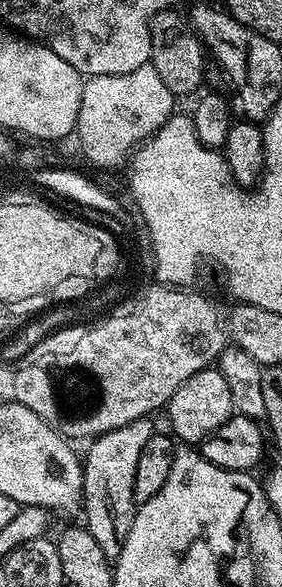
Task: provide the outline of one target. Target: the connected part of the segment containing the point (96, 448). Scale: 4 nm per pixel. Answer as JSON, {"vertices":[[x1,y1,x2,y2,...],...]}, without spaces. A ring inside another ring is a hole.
{"vertices":[[149,417,132,420,132,424,124,424,107,434,99,434,89,443,90,451,82,462,82,504,81,513,86,513,84,525,92,532,96,544,104,556,117,560,124,548,124,540,128,540,128,532,132,528,132,520,136,503,134,501,134,485,136,484,136,463,140,460,140,452,144,444,156,432,156,426,150,423]]}

